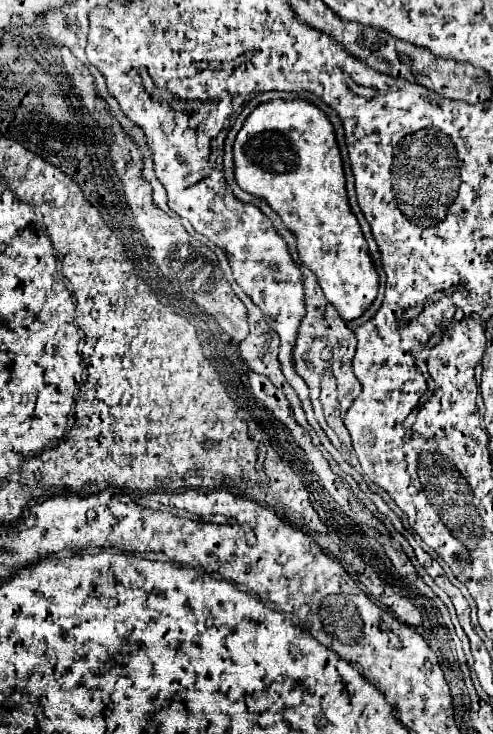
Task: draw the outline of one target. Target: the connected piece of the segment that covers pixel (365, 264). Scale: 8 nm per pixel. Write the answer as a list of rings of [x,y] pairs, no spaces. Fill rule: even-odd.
[[[276,99],[258,105],[244,121],[244,127],[234,141],[234,167],[238,185],[248,193],[266,199],[282,217],[284,225],[296,235],[302,263],[318,277],[326,299],[336,307],[340,317],[344,321],[360,317],[378,295],[378,273],[360,223],[348,205],[342,157],[334,127],[326,113],[306,99]]]

